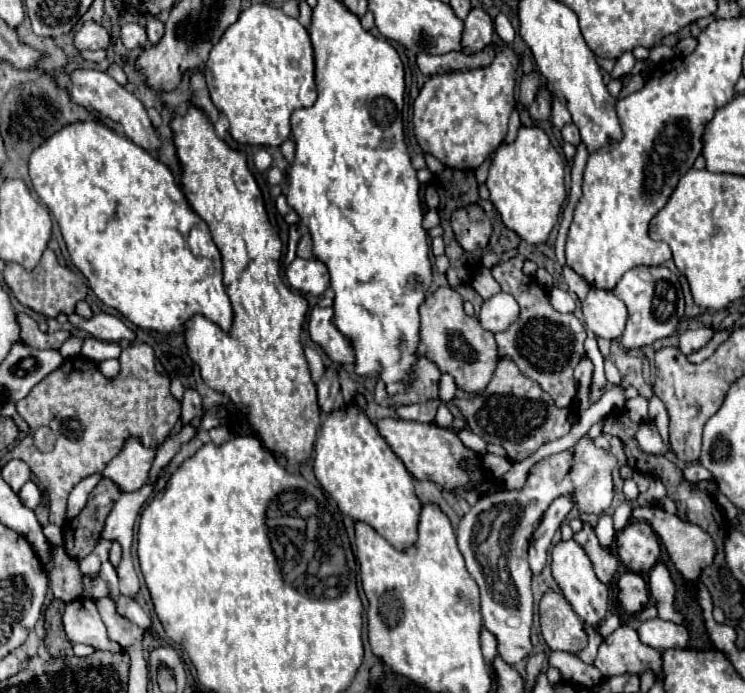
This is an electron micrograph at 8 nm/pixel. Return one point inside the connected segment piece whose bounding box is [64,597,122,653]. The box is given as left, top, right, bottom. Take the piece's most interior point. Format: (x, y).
(82, 624)

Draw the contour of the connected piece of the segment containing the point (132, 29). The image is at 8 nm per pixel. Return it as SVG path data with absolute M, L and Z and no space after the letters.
M130 21L130 23L124 23L120 27L120 39L124 43L126 49L138 49L138 47L144 47L148 37L146 37L146 29L136 23L136 21Z

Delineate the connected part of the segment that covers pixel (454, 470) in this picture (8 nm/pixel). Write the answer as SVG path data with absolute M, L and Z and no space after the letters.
M376 419L372 423L376 425L378 433L384 437L388 447L404 463L404 467L414 479L420 481L428 479L448 491L468 485L468 473L458 463L462 457L476 457L476 453L464 447L458 435L450 433L448 429L440 429L432 423L412 423L412 421L398 421L398 419Z

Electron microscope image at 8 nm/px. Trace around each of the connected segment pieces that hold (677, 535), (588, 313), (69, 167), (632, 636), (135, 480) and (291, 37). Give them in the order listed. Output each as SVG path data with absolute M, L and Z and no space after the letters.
M660 505L636 507L636 509L632 511L632 519L636 519L636 521L642 519L642 521L646 521L646 523L652 525L652 529L656 531L656 535L658 535L658 537L662 539L662 543L666 545L666 549L668 549L668 553L670 553L670 559L674 561L676 569L684 575L686 581L698 581L702 569L706 569L706 567L712 563L714 555L716 555L716 545L714 545L712 537L710 537L704 529L700 529L698 525L692 525L692 523L688 523L688 521L682 521L678 515L666 513Z
M590 287L588 297L582 301L584 321L596 337L618 339L624 333L626 325L626 305L612 293L604 289Z
M76 121L76 123L66 125L64 129L60 129L60 133L54 133L52 137L48 137L48 141L44 141L44 145L40 145L38 149L32 151L32 155L28 159L28 175L30 175L30 181L32 181L32 187L34 187L36 195L40 197L40 201L50 209L50 213L58 221L72 263L84 273L84 277L88 279L88 285L92 287L92 291L96 293L96 297L100 301L104 301L108 307L120 311L134 325L138 325L142 329L160 331L160 333L180 333L184 321L188 321L196 313L200 313L206 319L218 323L224 331L230 329L230 325L232 325L232 305L230 305L230 299L228 299L226 289L222 285L220 251L212 241L208 225L190 209L182 189L178 187L178 183L174 181L174 175L170 173L170 169L164 163L160 163L156 157L152 157L148 151L144 151L136 143L132 143L128 137L114 133L112 129L104 127L98 121Z
M620 625L602 641L594 665L602 671L602 675L640 675L646 667L650 667L654 673L660 673L662 659L660 651L644 645L638 639L636 629Z
M132 437L126 441L124 449L106 465L102 475L112 479L124 493L138 491L148 479L154 457L154 449L146 449L138 439Z
M256 3L252 7L248 7L246 11L240 13L238 21L234 25L230 25L226 29L226 33L222 35L222 39L214 45L210 59L206 63L206 69L210 71L210 75L206 75L206 83L208 83L208 91L212 97L212 103L216 105L216 109L220 113L224 113L230 121L230 135L238 141L238 143L248 143L248 145L264 145L264 147L278 147L282 145L288 137L290 137L290 115L294 109L300 107L310 107L316 101L316 89L314 89L314 53L312 53L312 43L310 43L310 35L308 31L298 23L298 19L288 17L282 9L264 5L264 3Z

